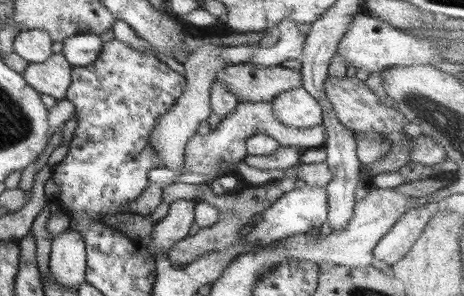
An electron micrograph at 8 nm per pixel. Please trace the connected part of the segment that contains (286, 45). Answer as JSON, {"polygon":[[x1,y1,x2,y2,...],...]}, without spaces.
{"polygon":[[289,18,281,20,277,25,279,31,279,41,274,46,255,48,251,58,247,63,259,67,271,67,271,65,281,65,288,59,299,60,305,46,306,34,301,33,297,22]]}

